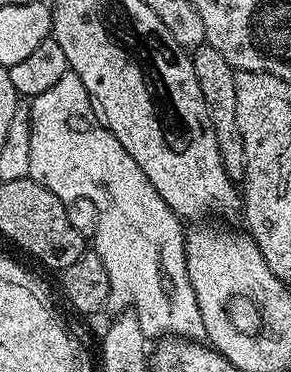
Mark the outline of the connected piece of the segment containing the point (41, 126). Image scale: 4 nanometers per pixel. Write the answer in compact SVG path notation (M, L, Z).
M67 71L58 82L52 83L50 89L33 98L30 105L30 177L65 203L74 197L84 197L92 200L100 210L100 227L94 232L92 249L100 255L108 271L110 294L106 300L107 306L111 310L116 309L114 311L131 309L150 339L165 336L205 338L204 319L200 319L200 303L196 303L196 291L192 291L192 283L188 279L183 222L168 207L168 203L160 199L156 187L148 183L144 171L136 167L136 159L124 151L120 141L102 124L84 83L80 83L75 73Z

